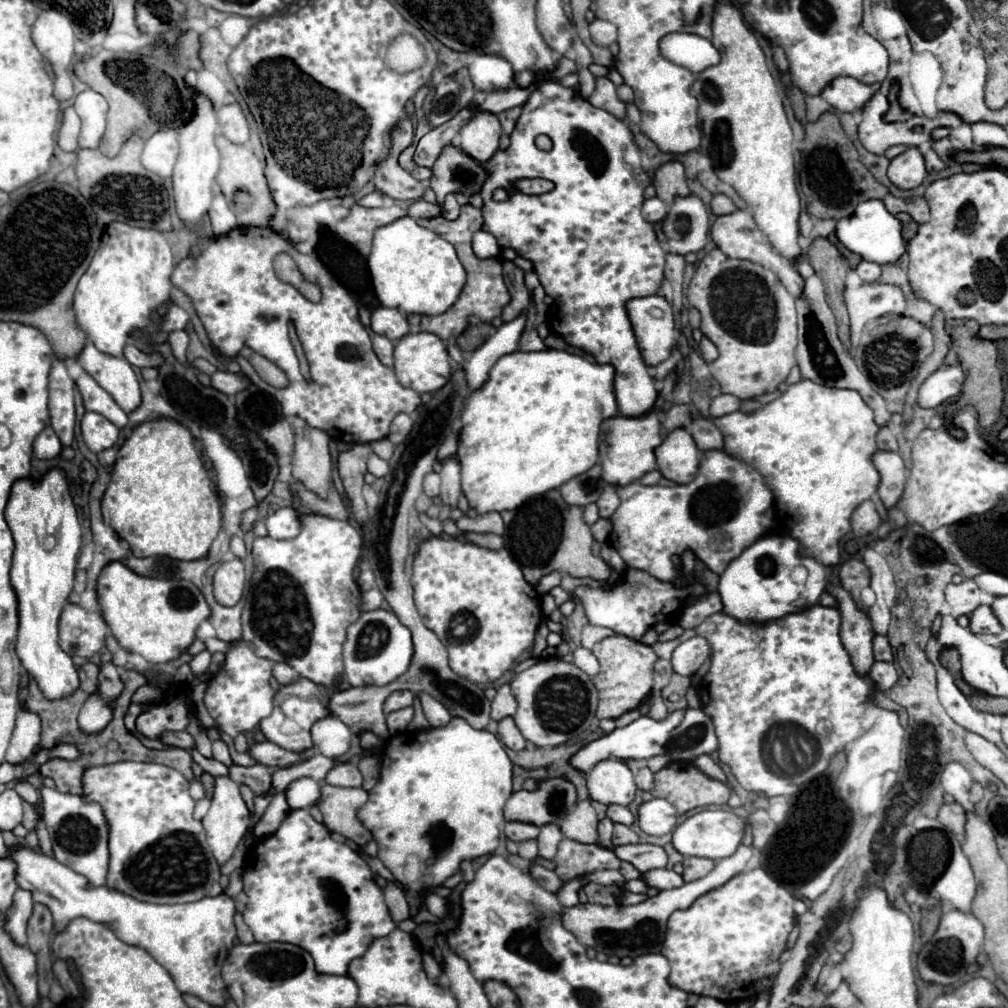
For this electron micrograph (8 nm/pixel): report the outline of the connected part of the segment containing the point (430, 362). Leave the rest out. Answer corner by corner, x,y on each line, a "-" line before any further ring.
418,332
418,334
408,334
396,342
394,372
402,386
424,394
424,392
436,392
442,386
446,386
446,380
450,380
452,366
450,366
450,356
446,352
444,342
434,334

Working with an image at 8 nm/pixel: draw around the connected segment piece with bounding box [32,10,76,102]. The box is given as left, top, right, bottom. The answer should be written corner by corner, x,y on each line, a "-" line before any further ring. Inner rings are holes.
44,10
40,12
38,20
32,26
32,40
36,48
42,52
44,58
52,62
52,70
56,74
56,86
60,92
54,92
54,98
68,100
74,96
72,92
72,82
68,78
68,66
74,58
74,30
72,30
72,20
60,14
58,10

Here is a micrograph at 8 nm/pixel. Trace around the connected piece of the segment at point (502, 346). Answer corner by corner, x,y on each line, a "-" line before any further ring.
526,314
518,316
518,320
510,320
510,324
502,324
500,330
490,336
478,350
474,350
462,368
466,368
466,380
470,390
482,388
486,384
490,368
504,356
518,350
518,340
526,326

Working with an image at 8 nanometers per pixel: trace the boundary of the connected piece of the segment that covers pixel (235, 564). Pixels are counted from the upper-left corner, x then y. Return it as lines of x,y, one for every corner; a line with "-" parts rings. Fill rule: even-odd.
234,558
218,566
214,574
214,596
222,606
234,606
244,590
246,574
242,560

